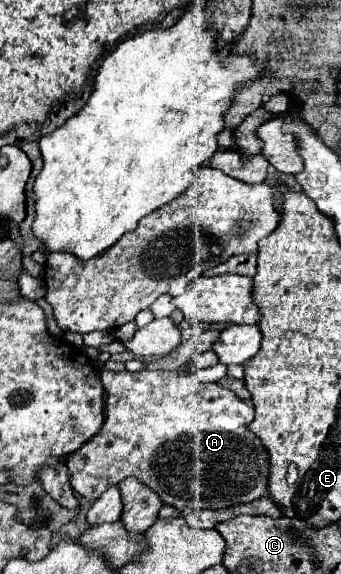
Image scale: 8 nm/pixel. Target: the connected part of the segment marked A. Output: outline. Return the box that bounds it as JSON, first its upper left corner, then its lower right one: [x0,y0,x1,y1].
[66,370,270,514]

